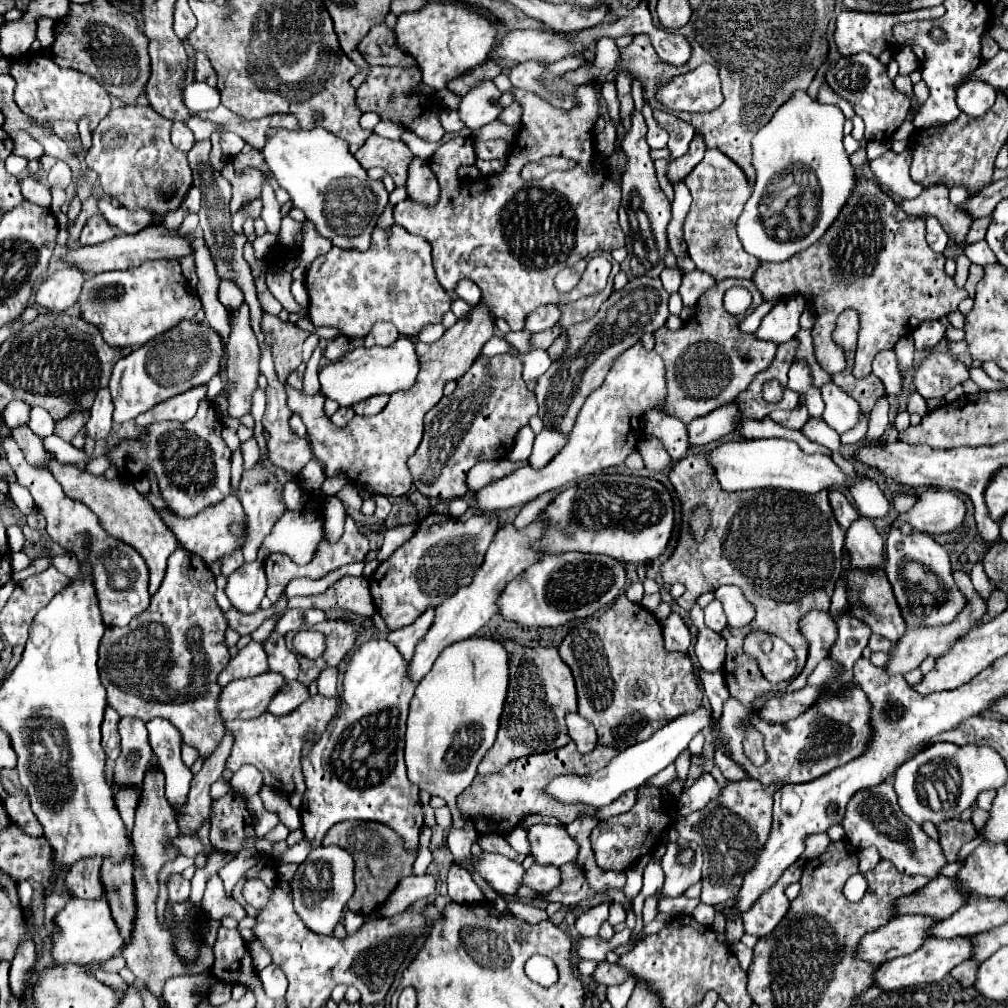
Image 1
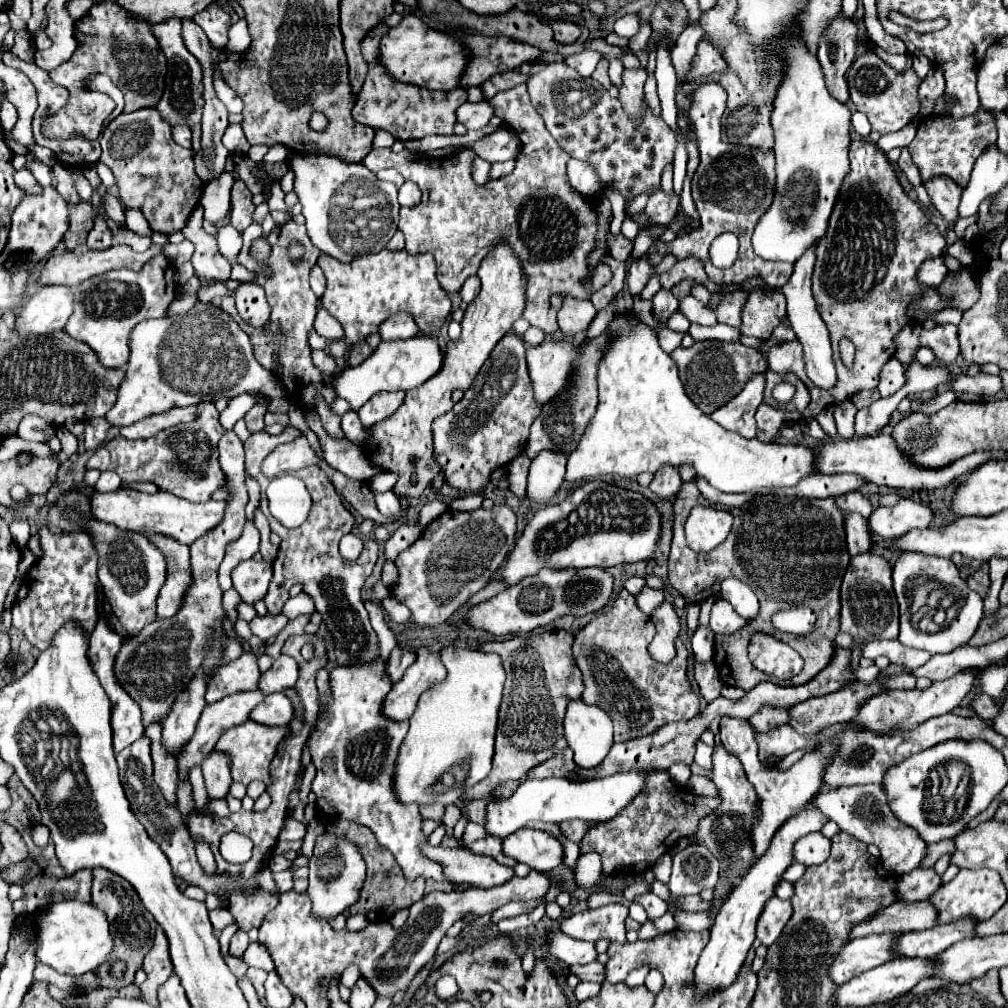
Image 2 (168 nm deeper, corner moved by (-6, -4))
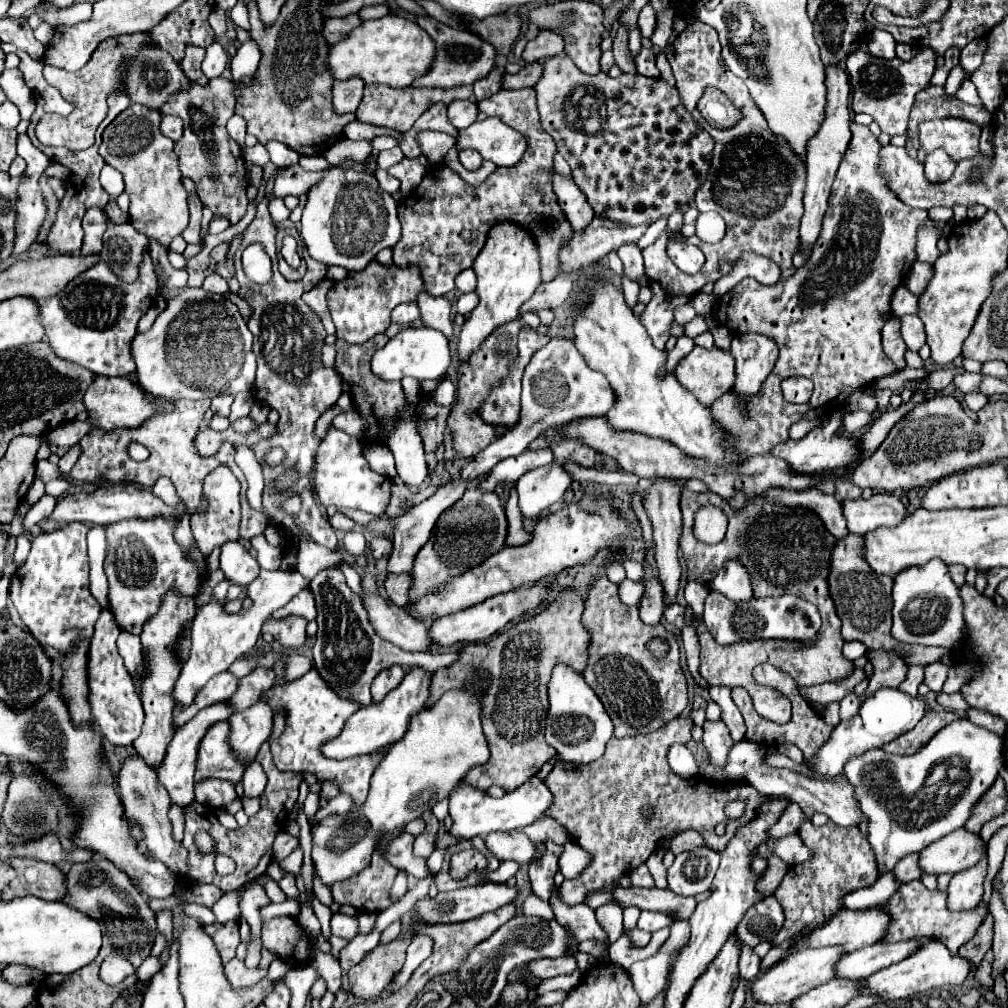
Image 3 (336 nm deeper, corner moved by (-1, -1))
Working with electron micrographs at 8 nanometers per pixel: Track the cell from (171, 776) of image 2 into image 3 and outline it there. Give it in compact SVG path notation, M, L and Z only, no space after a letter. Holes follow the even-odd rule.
M166 592L162 596L162 608L156 616L152 616L144 628L142 628L142 646L146 652L146 678L142 684L142 706L146 712L146 720L142 726L142 734L134 740L136 752L154 768L154 764L162 764L162 756L166 754L166 744L170 744L174 736L174 724L172 724L172 712L174 712L174 700L172 700L172 688L180 674L180 664L172 654L172 646L176 644L184 622L192 620L196 612L196 602L192 596L178 596L178 592Z

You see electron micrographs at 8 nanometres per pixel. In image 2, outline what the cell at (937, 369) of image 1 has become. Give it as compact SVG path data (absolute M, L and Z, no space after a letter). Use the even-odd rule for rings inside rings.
M979 373L975 377L959 375L957 379L951 381L951 387L953 391L969 391L979 397L985 397L985 395L999 393L1003 389L1003 381L999 375L985 375L985 373Z

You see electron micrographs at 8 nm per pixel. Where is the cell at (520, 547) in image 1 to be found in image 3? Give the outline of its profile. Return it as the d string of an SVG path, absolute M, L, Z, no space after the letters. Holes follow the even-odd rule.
M420 666L406 672L400 686L390 690L384 700L380 700L378 704L372 702L370 706L360 708L356 714L352 714L348 718L344 730L340 732L340 736L322 746L322 754L328 758L334 758L334 760L344 760L344 758L360 756L360 754L370 754L386 744L394 744L396 740L400 740L402 734L406 732L408 718L412 714L420 712L430 698L430 676L432 674Z

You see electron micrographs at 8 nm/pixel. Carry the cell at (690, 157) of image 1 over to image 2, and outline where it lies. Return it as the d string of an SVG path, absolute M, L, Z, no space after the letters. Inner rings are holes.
M663 189L655 191L655 195L639 195L639 199L625 205L625 213L637 221L639 227L669 223L677 211L679 197L675 193L669 197L663 193Z

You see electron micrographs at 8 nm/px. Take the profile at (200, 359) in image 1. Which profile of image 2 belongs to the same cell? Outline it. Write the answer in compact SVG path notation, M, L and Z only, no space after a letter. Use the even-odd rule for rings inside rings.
M197 301L185 315L139 323L129 337L129 349L127 377L119 389L115 407L105 415L113 427L131 425L171 407L197 405L203 399L233 399L241 393L261 393L269 399L287 397L277 377L255 359L249 335L229 313L213 303Z

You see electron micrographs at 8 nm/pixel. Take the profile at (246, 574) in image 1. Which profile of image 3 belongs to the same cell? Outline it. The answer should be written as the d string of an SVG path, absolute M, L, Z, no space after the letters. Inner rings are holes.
M226 542L220 554L220 570L230 582L238 586L248 586L258 578L260 566L240 542Z

